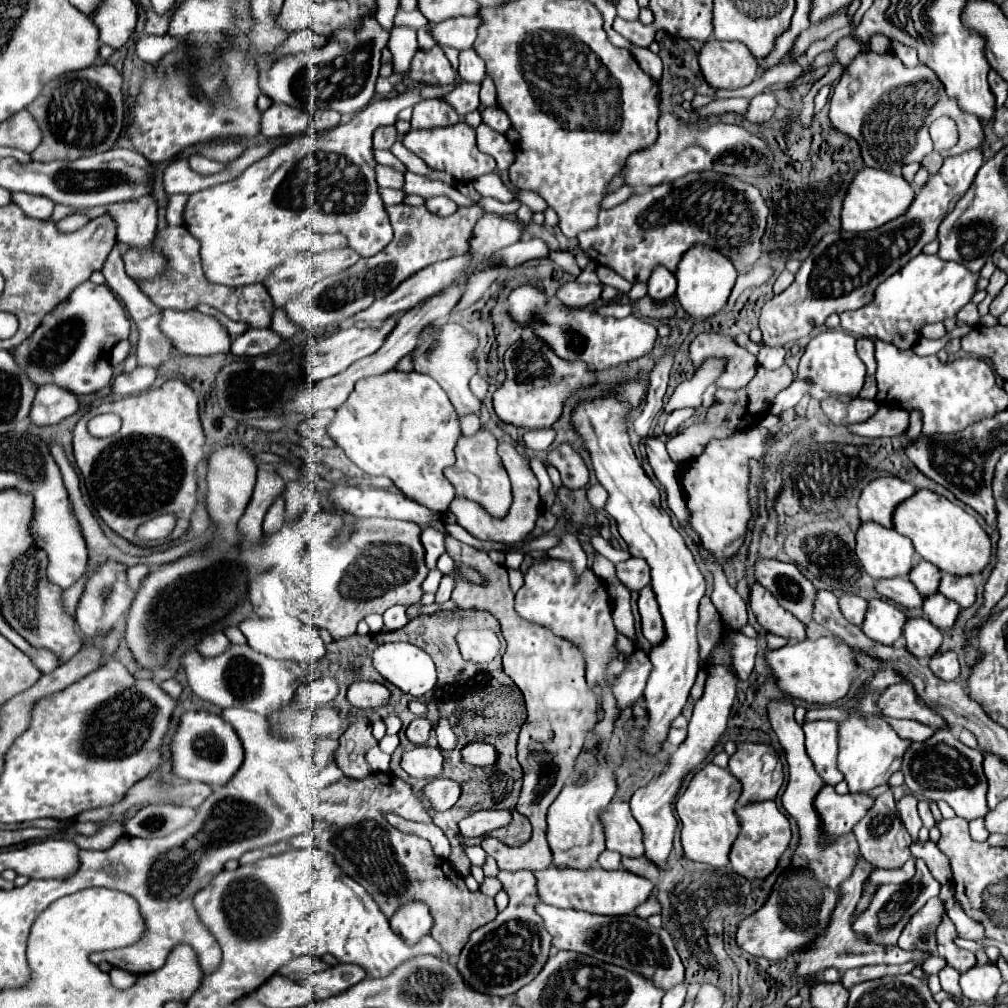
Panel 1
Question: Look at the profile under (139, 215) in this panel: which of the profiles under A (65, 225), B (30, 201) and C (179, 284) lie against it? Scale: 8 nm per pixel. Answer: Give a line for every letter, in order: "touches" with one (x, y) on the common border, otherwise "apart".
A: touches (73, 215)
B: touches (52, 211)
C: touches (159, 254)

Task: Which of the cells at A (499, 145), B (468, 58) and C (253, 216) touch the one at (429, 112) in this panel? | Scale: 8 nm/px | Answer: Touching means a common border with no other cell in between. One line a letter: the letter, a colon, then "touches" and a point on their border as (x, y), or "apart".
A: apart
B: apart
C: touches (427, 99)

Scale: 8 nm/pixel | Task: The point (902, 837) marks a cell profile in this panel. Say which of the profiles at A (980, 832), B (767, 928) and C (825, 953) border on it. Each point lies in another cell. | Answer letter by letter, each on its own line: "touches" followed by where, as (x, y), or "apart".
A: apart
B: touches (857, 842)
C: touches (868, 861)

